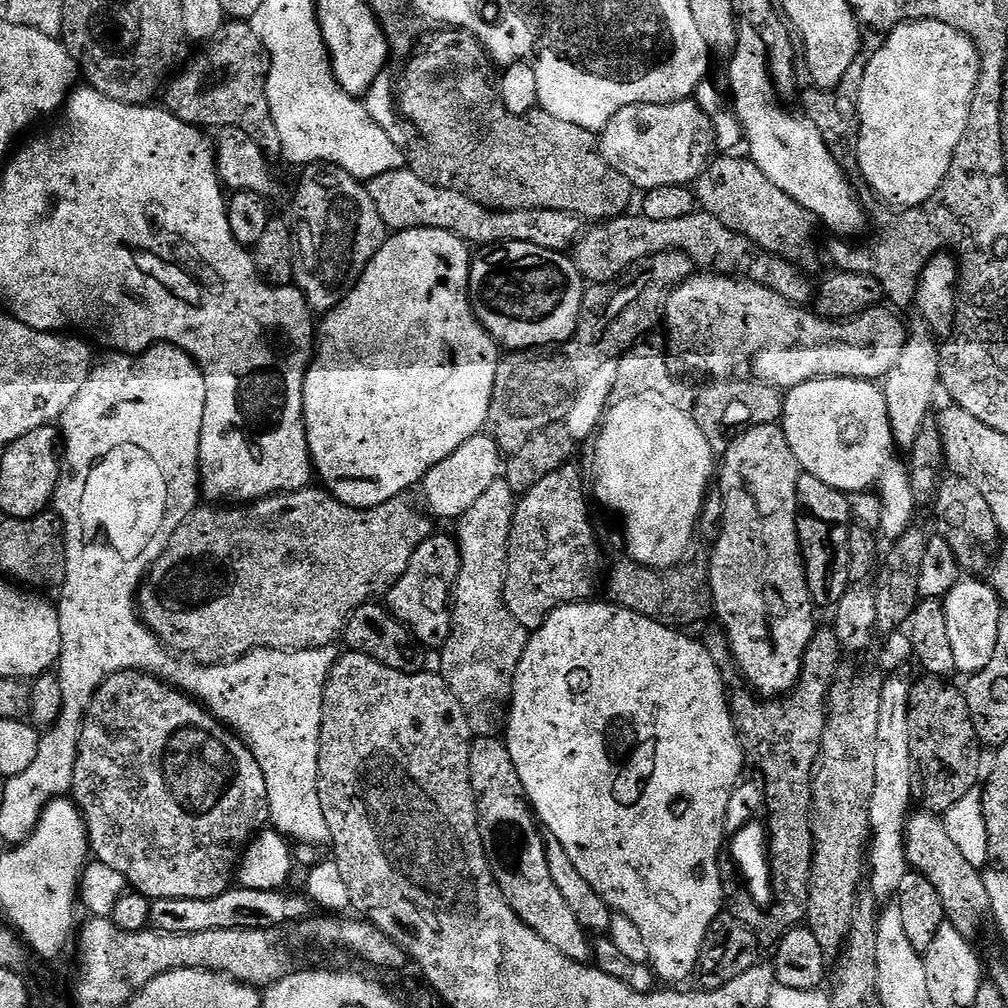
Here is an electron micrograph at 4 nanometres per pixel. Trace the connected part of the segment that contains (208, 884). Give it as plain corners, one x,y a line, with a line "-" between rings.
138,671
115,672
112,676
105,678
102,683
96,687
96,693
90,702
88,713
84,715
84,725
80,731
80,741
78,742
78,758
74,762
74,782
72,783
70,796
76,807
80,809
81,816
84,817
84,826
88,830
88,847
90,849
91,855
97,860
106,862
106,866
110,866
113,868
113,870
118,870
118,874
122,874
122,878
126,878
129,882
129,885
131,885
135,891
141,892
142,895
148,897
148,899
151,901
161,900
162,898
198,898
199,900
202,898
218,898
218,894
227,892
229,888
233,887
234,877
237,875
240,858
246,845
257,834
265,831
266,825
270,820
268,815
268,795
266,794
266,778
262,774
262,770
254,758
252,749
240,739
237,733
229,730
227,727
225,727
225,725
221,724
215,716
201,707
199,703
196,703
187,695
175,690
173,687
170,687
162,680

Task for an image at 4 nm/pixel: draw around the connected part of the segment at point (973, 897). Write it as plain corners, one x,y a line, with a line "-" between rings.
916,810
908,817
906,831
904,834
904,853
908,859
909,865
915,871
921,872
922,875
938,890
938,898
942,898
944,907
944,919
947,923
958,930
958,934
969,938
975,937
974,934
984,924
984,919
989,919
992,903
986,894
986,882
984,881
981,869
975,868
966,860
962,851
958,850
953,839
950,838
944,829
944,821
939,815
923,810

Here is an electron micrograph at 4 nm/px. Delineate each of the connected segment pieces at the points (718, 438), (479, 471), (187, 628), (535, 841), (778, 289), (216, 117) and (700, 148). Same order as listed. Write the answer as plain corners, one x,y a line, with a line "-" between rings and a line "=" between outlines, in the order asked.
720,378
707,386
700,386
700,412
696,412
693,422
704,432
713,453
723,453
726,447
726,436
734,434
734,426
741,430
753,424
774,424
781,419
784,410
784,396
781,389
772,388
755,379
732,380
736,378
=
481,434
462,442
462,446
458,446
458,450
450,454
450,458
442,458
442,462
438,462
438,466
431,468
423,478
422,489
424,488
424,504
428,507
427,515
437,521
459,521
466,510
470,510
470,506
478,502
479,496
489,486
494,486
494,482
501,479
501,476
502,453
491,436
=
309,486
297,492
282,492
278,496
266,496
262,500
253,500
243,506
224,506
221,507
221,512
216,508
219,507
198,506
188,515
182,526
174,530
166,550
162,550
162,554
138,589
138,615
148,631
154,633
169,652
193,664
225,664
242,658
256,648
297,652
335,645
341,639
344,624
351,612
377,598
387,597
390,589
406,570
406,566
410,566
414,550
418,550
418,546
426,542
426,538
434,532
433,521
427,515
419,516
415,506
404,496
396,496
390,502
379,504
377,508
349,508
320,486
=
478,736
470,746
470,782
476,799
478,826
482,834
484,849
488,855
488,864
492,867
494,878
506,898
506,902
522,918
538,938
546,938
558,954
566,954
566,958
588,962
593,959
593,945
589,933
574,918
570,905
558,894
558,886
554,886
554,878
550,878
550,866
546,866
546,850
541,825
538,823
520,784
518,774
514,770
514,762
508,753
508,745
500,736
=
692,211
690,215
676,221
674,224
676,232
664,233
660,233
662,230
660,222
651,221
641,214
631,216
625,214
607,222
597,223
576,240
570,255
577,272
585,281
592,280
588,282
596,286
611,285
611,280
623,268
636,263
639,265
648,257
663,252
664,249
679,249
691,257
701,269
711,270
729,278
743,278
752,284
761,284
774,290
783,300
790,301
794,306
807,305
807,300
809,303
813,299
813,285
808,285
808,280
804,277
807,275
799,267
791,261
781,259
780,256
770,255
740,232
722,226
722,222
718,222
718,218
714,218
709,212
=
248,22
225,23
220,33
207,45
208,52
201,54
197,60
188,64
188,69
176,80
172,89
169,87
166,107
178,119
187,124
192,124
201,130
219,130
222,128
241,128
255,142
261,151
269,157
281,155
278,130
274,126
274,118
270,114
268,99
264,93
264,84
268,81
268,61
262,42
=
692,98
687,100
675,100
672,104
631,104
613,114
610,118
610,122
599,133
598,151
600,157
604,159
608,165
614,170
618,170
618,174
622,174
628,181
630,181
633,189
647,190
656,187
674,187
676,185
688,186
691,185
696,177
704,171
705,166
710,162
710,157
713,155
713,122
711,118
703,112
699,105
696,104
695,99

